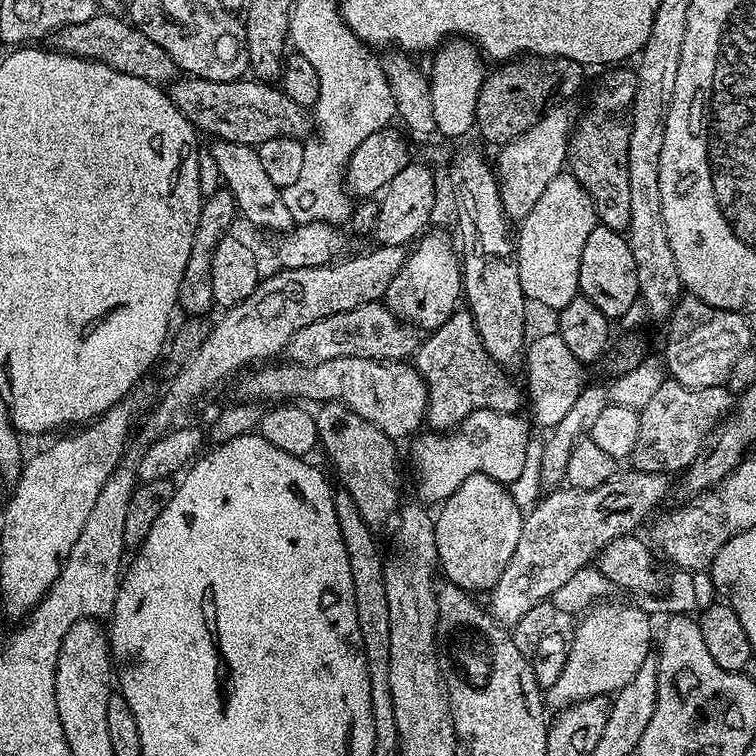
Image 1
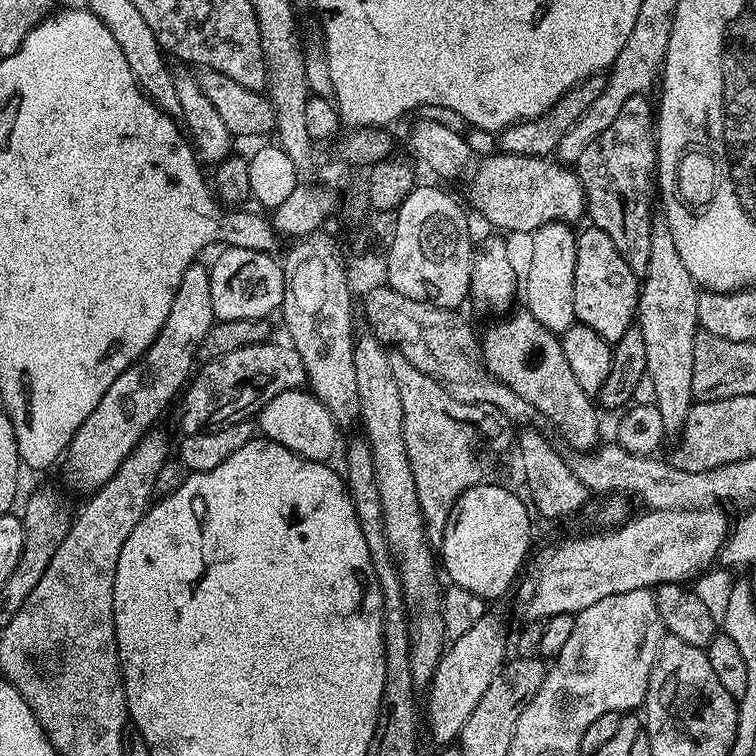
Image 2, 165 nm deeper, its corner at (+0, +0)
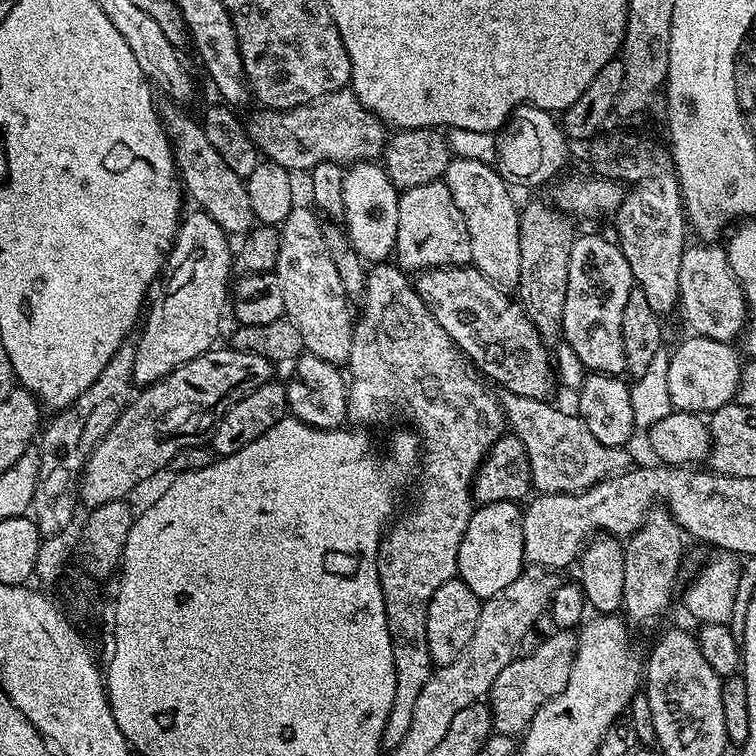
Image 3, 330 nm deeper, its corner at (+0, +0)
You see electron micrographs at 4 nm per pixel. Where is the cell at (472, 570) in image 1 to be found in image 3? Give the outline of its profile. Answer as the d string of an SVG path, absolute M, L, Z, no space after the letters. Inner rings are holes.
M515 500L481 504L473 511L466 534L462 534L462 542L458 546L456 576L481 602L506 590L506 586L510 586L510 582L517 580L525 571L523 521L521 505Z

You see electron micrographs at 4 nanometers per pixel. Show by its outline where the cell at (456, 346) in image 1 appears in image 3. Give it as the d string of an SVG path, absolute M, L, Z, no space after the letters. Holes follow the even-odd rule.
M392 262L371 265L367 273L362 297L364 305L360 312L358 308L354 320L350 358L346 365L350 377L347 381L348 420L356 426L368 426L364 424L384 424L395 416L401 416L413 424L409 425L419 436L422 445L422 467L418 472L420 493L416 496L416 505L412 512L406 513L400 521L397 519L385 531L380 541L380 559L376 561L396 671L394 702L390 706L388 721L380 739L381 749L391 750L398 746L398 742L402 742L402 738L406 738L406 730L410 730L410 722L414 718L414 702L418 702L422 686L426 686L434 671L430 648L427 646L428 603L444 582L456 576L458 546L474 511L472 479L490 446L501 436L504 419L499 399L488 393L489 385L473 371L446 330L438 326L416 293L409 273Z

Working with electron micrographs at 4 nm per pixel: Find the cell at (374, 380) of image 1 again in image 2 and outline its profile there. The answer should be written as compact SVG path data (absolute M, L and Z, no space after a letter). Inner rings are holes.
M291 343L275 344L251 344L245 348L234 350L230 354L220 356L216 360L207 361L204 369L197 371L191 377L190 383L183 389L180 404L180 428L181 433L203 432L214 428L221 428L234 422L255 417L260 409L270 402L270 398L278 398L287 388L304 388L308 375L304 369L302 358L298 358L298 350Z

